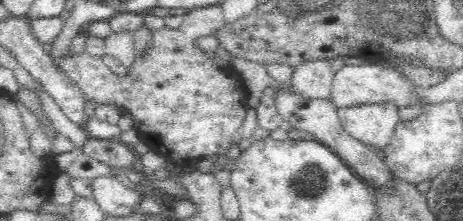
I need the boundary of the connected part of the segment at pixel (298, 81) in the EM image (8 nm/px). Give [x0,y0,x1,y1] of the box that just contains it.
[292,59,334,98]

